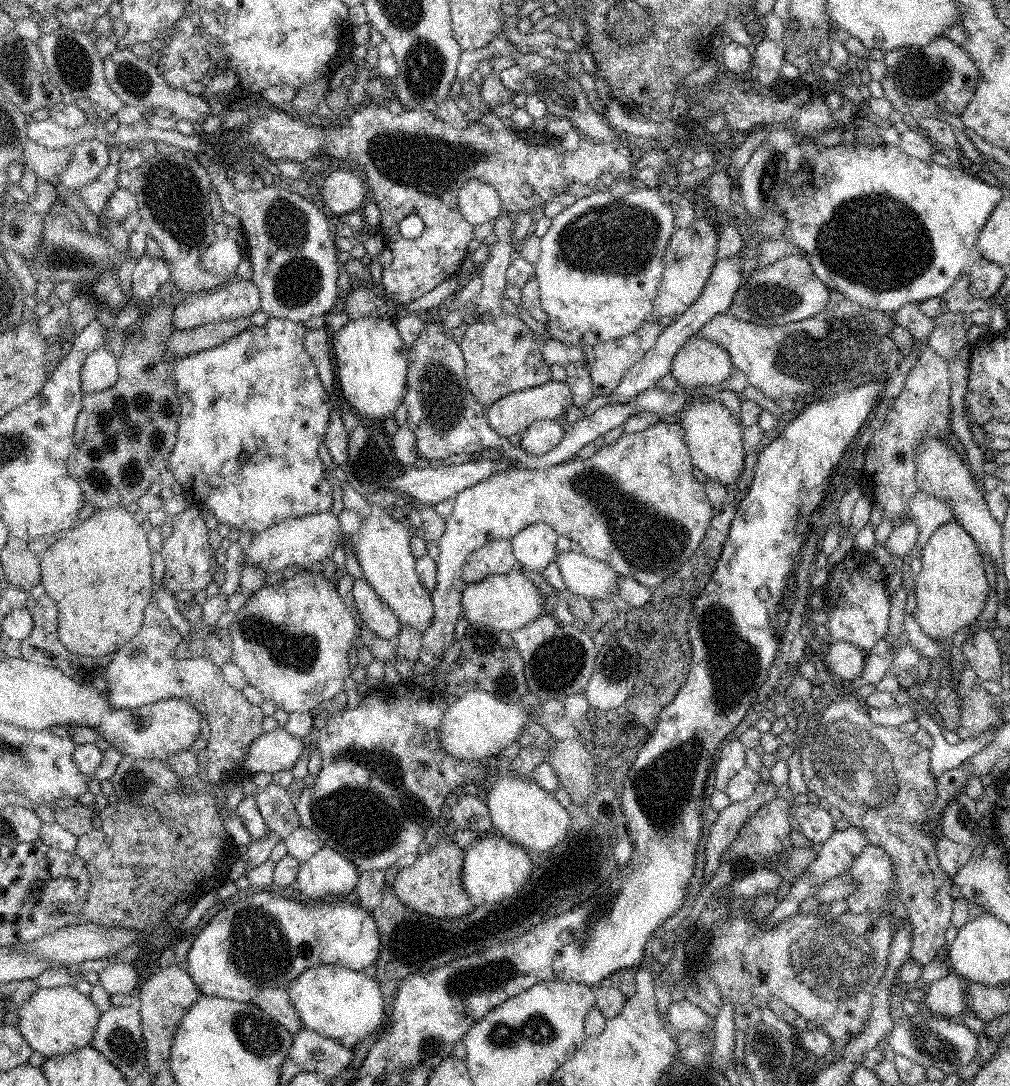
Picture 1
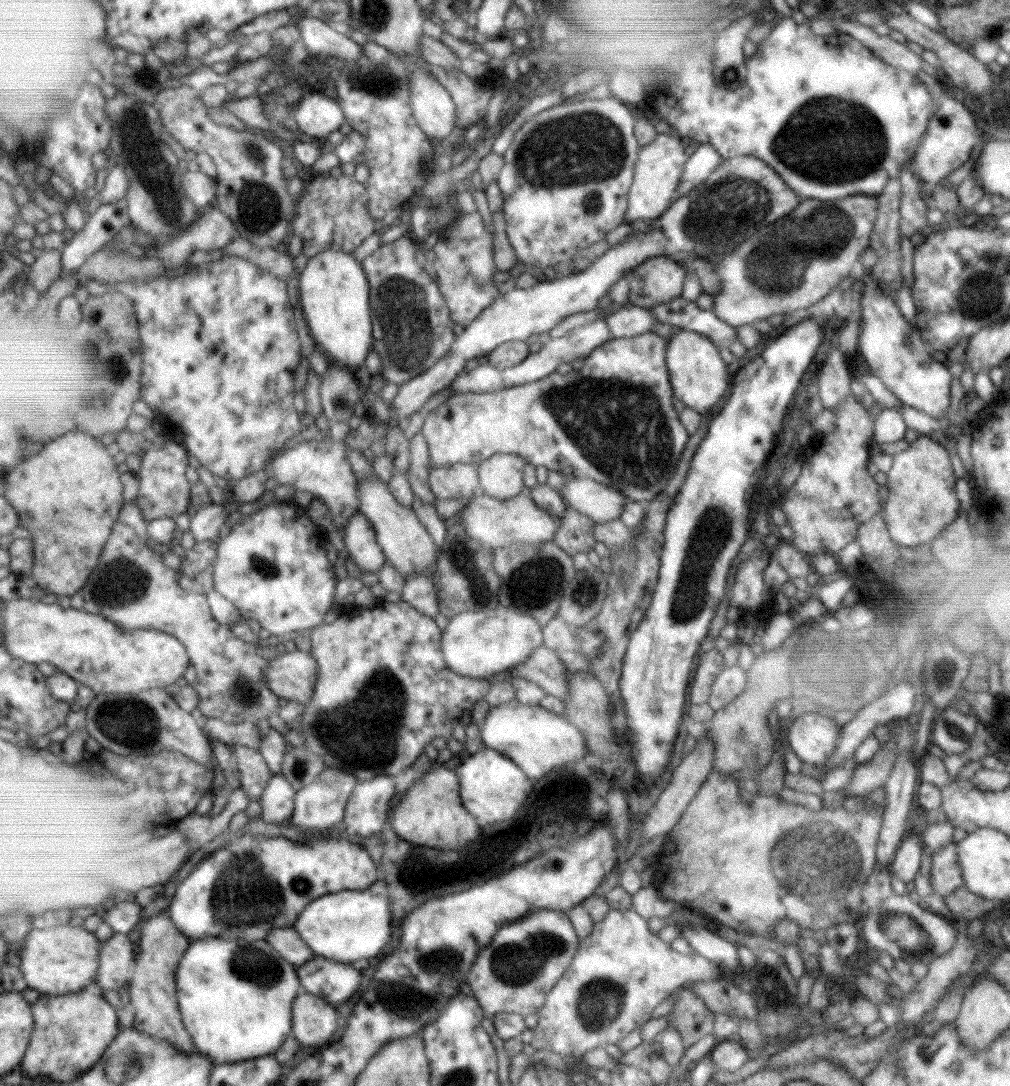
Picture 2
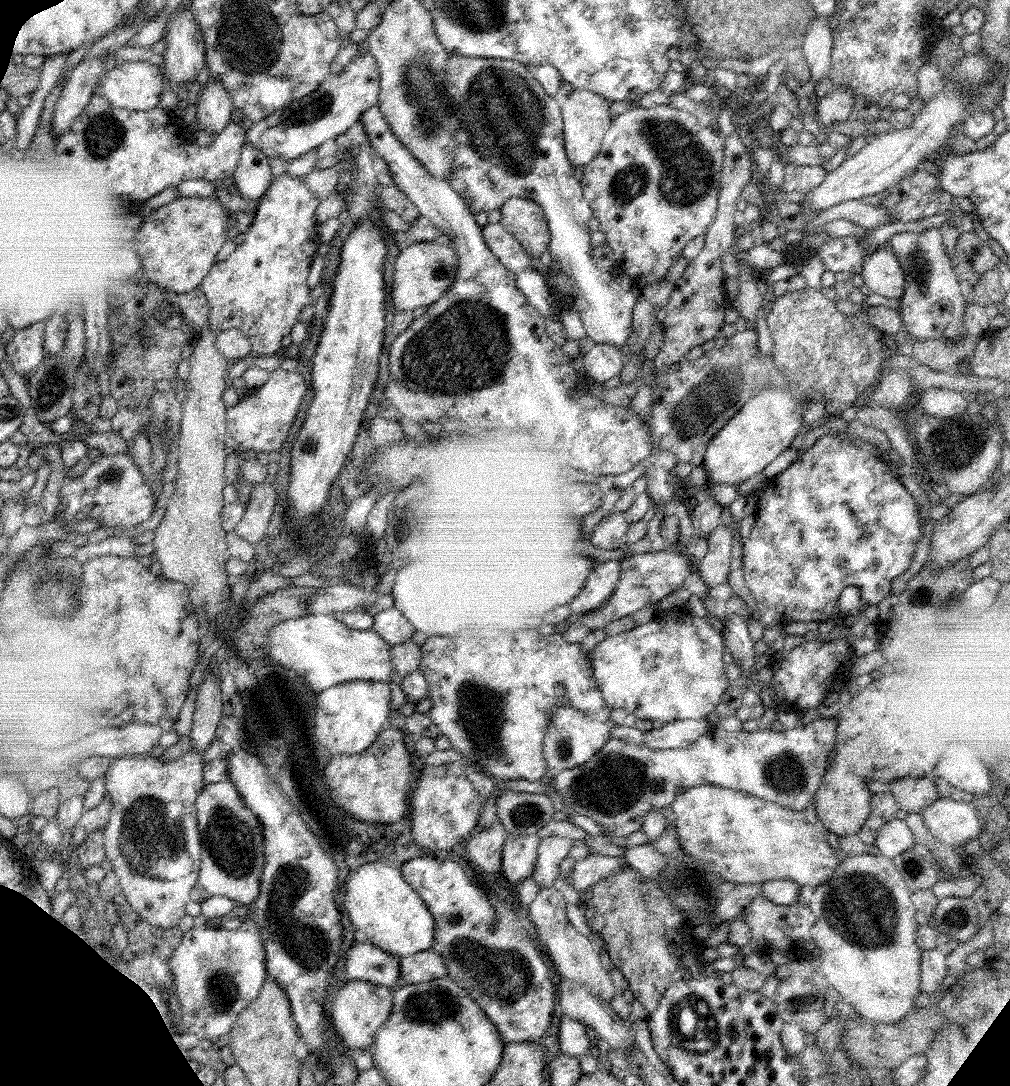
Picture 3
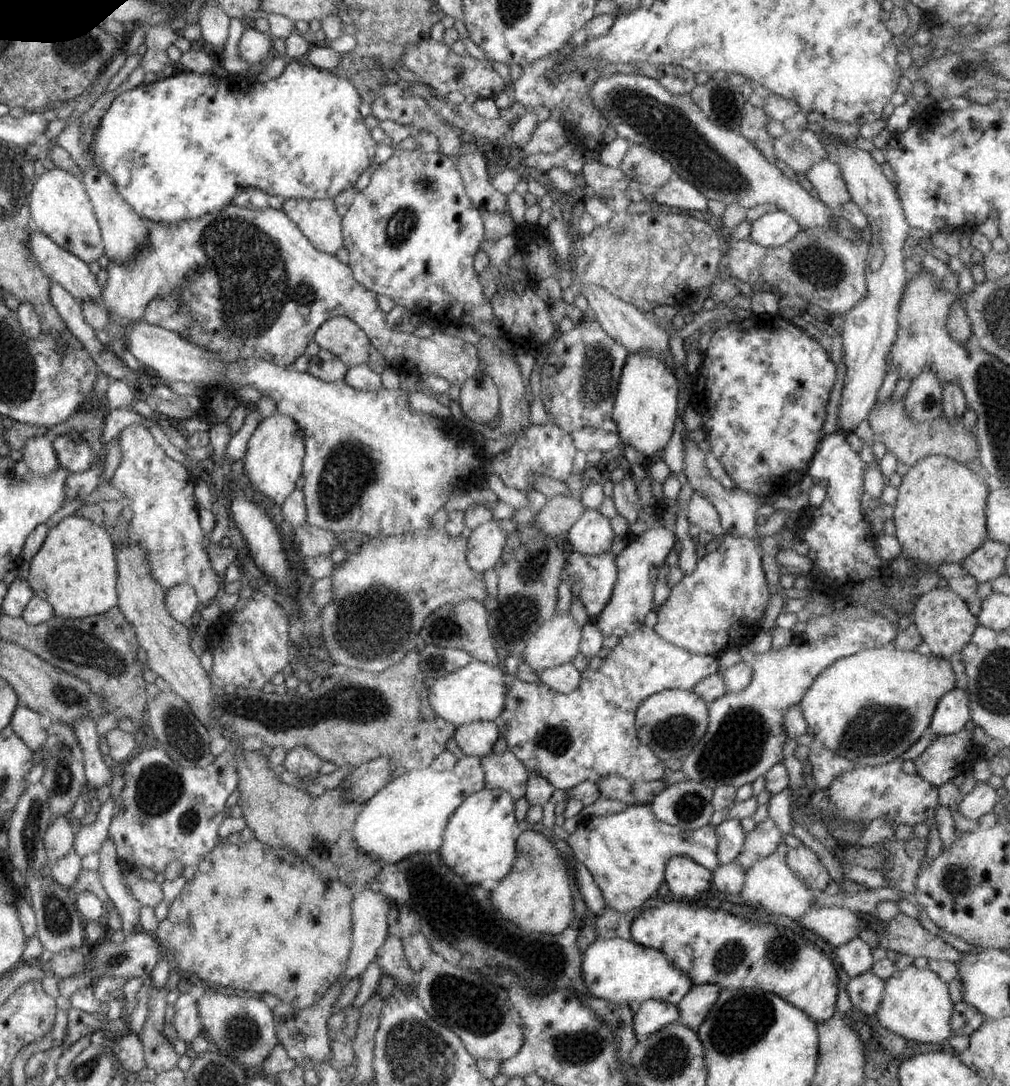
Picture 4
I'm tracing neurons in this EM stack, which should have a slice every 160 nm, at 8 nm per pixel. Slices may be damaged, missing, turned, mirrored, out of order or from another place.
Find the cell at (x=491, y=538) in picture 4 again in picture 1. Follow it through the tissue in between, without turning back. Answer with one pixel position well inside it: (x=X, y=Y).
(x=533, y=549)

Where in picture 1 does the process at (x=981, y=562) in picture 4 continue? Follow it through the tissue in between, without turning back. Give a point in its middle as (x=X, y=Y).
(x=22, y=570)

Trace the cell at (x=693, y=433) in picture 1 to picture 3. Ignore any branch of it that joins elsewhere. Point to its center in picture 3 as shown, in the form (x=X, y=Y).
(x=423, y=272)

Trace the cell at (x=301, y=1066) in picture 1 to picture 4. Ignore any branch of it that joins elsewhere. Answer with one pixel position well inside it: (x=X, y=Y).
(x=653, y=1015)

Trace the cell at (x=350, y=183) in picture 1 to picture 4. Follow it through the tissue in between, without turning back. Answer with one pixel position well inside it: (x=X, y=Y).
(x=642, y=165)

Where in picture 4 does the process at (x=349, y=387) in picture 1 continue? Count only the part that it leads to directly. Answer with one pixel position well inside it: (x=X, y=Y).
(x=648, y=404)

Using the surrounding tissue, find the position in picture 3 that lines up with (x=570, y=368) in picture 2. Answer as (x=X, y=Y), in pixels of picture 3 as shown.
(x=546, y=338)

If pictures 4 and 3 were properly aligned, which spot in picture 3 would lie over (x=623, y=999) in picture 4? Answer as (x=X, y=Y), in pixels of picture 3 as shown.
(x=353, y=923)

